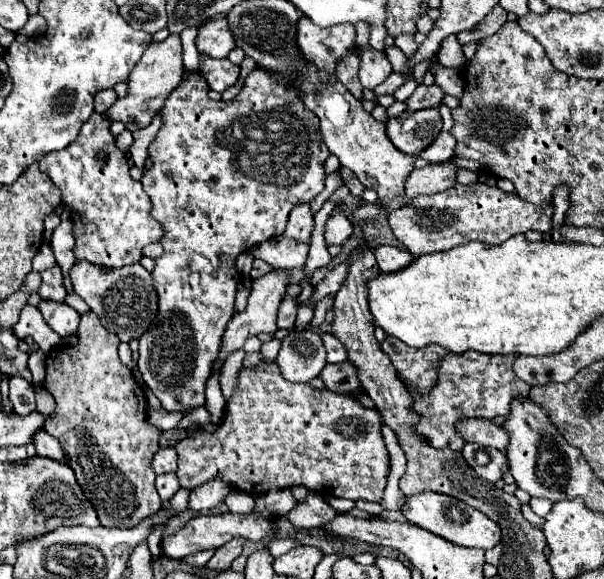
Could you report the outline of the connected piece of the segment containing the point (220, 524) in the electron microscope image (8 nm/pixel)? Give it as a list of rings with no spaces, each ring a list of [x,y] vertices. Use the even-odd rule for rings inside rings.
[[[224,513],[224,515],[202,515],[202,517],[194,517],[186,523],[184,529],[180,529],[178,533],[170,535],[164,539],[164,553],[166,557],[170,559],[184,559],[192,553],[198,553],[198,551],[204,551],[204,549],[218,549],[222,547],[224,543],[228,543],[230,539],[246,539],[246,541],[264,541],[266,537],[272,537],[274,535],[274,519],[266,519],[258,513],[248,513],[248,515],[242,515],[242,513]]]

